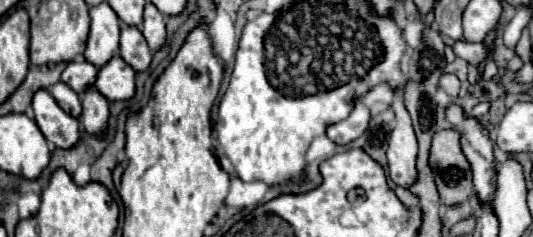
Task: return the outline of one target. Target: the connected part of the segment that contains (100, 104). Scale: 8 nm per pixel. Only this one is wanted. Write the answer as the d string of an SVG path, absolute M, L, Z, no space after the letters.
M95 86L87 88L81 96L83 112L81 112L81 122L89 134L101 134L107 128L109 120L109 102L101 92L97 92Z

